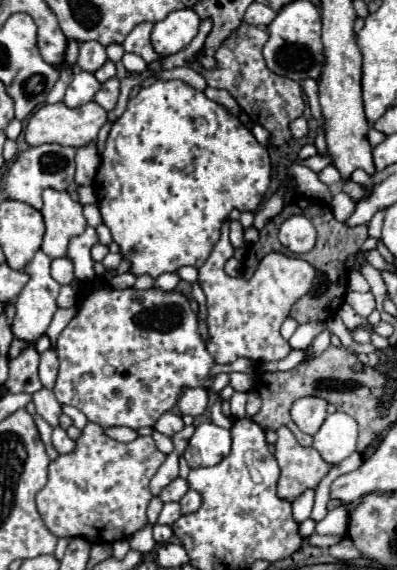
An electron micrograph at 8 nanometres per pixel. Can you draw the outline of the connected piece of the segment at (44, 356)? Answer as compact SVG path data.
M47 349L41 353L41 363L39 363L39 379L43 383L43 387L53 389L55 379L57 379L57 353L55 349Z

